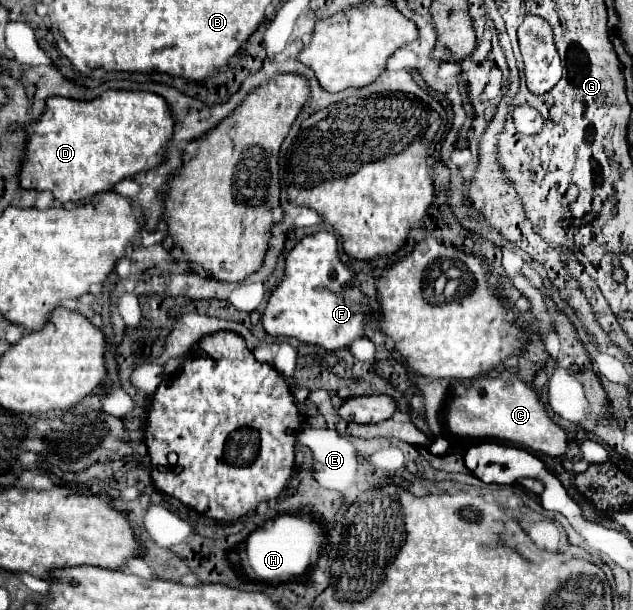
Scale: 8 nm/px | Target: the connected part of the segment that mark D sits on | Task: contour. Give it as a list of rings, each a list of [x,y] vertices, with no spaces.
[[[106,91],[94,101],[50,97],[46,105],[48,109],[44,111],[44,115],[28,125],[30,133],[26,149],[26,167],[20,173],[20,185],[38,191],[52,191],[54,197],[62,203],[86,201],[90,197],[96,197],[98,193],[112,191],[114,185],[126,177],[156,169],[164,161],[168,143],[174,135],[174,121],[170,109],[166,109],[166,101],[162,101],[162,97],[158,97],[156,93]]]

